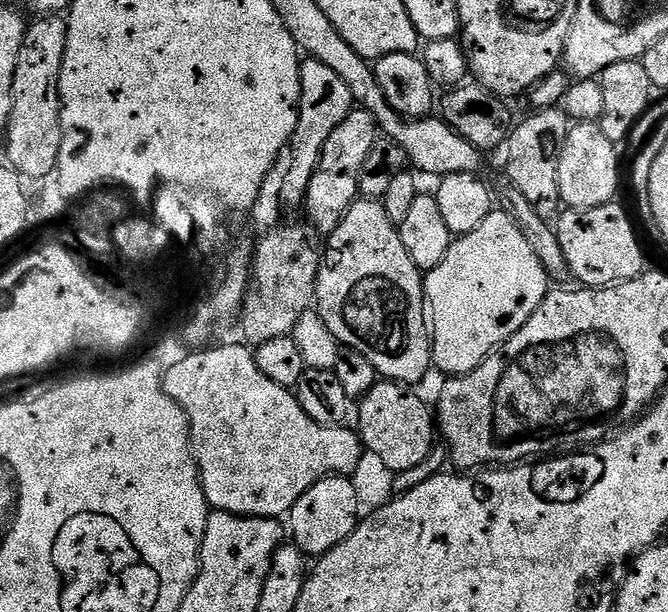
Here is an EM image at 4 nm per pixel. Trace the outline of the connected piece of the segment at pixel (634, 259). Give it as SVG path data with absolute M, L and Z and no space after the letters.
M620 202L561 211L554 227L562 254L566 254L571 279L583 287L610 288L644 275L644 252L640 249L636 228Z

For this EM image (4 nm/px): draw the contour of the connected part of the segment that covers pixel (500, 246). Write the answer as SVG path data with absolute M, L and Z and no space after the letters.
M492 211L478 230L453 239L446 258L424 276L435 371L451 378L477 368L527 322L549 291L546 270L522 238L522 230L506 213Z

